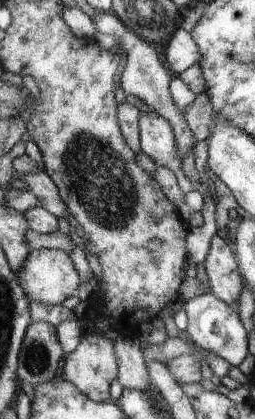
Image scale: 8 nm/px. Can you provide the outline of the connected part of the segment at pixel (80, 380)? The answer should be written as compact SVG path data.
M84 331L80 344L76 350L66 355L63 367L64 378L72 382L77 389L81 389L90 400L99 403L111 402L110 384L118 376L118 357L114 350L114 342L108 341L106 336L98 332Z

